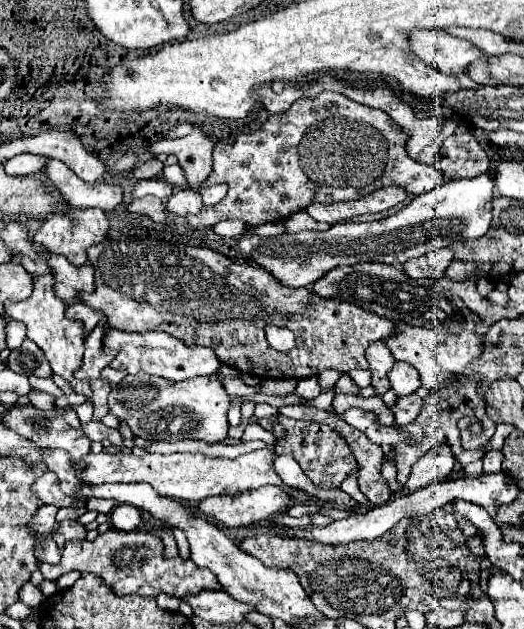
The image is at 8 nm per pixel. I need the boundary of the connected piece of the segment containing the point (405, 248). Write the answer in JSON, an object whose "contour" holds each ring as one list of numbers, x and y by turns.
{"contour":[[489,173,473,179,453,179,435,187,433,191,413,197,407,207,381,221,345,221,327,231,283,233,277,237,245,233,237,237,237,249,253,263,267,269,285,287,299,289,309,287,337,265,355,265,363,261,387,265,405,263,413,257,421,257,423,253,437,251,463,239,479,239,487,233,491,223,491,199,493,189]]}

